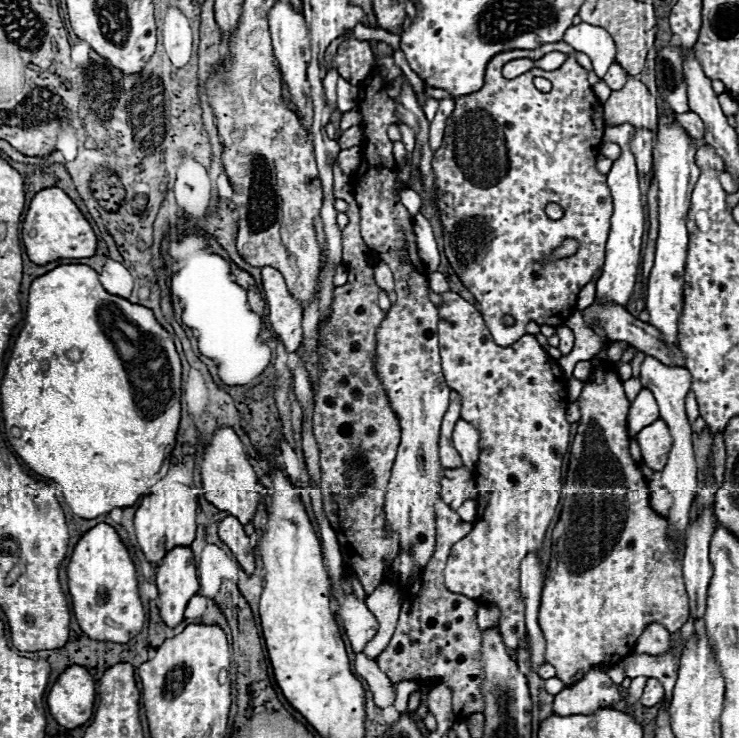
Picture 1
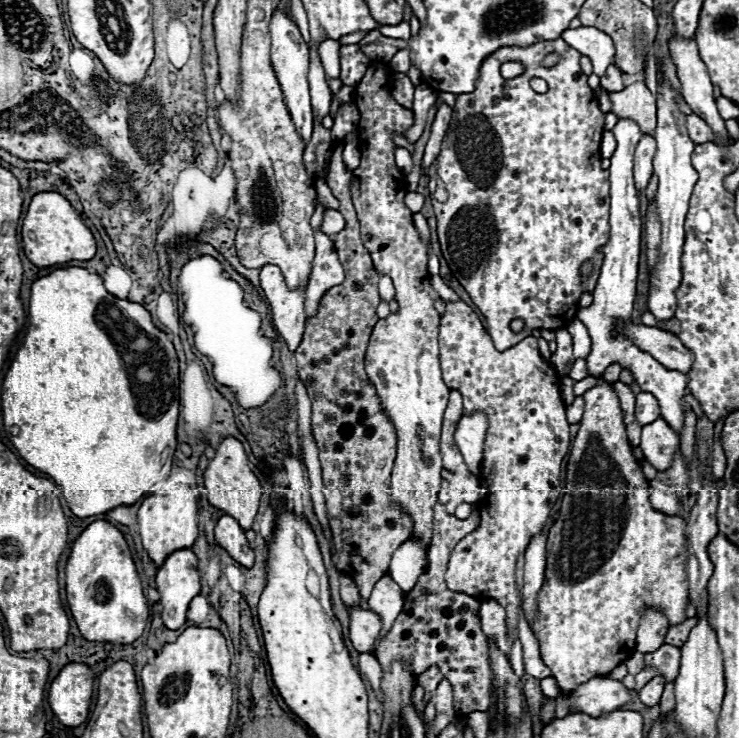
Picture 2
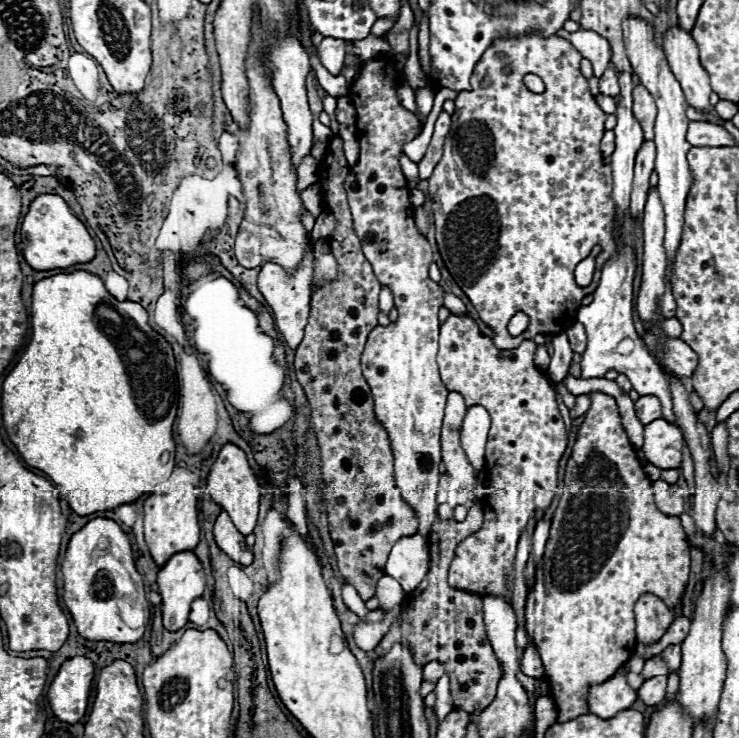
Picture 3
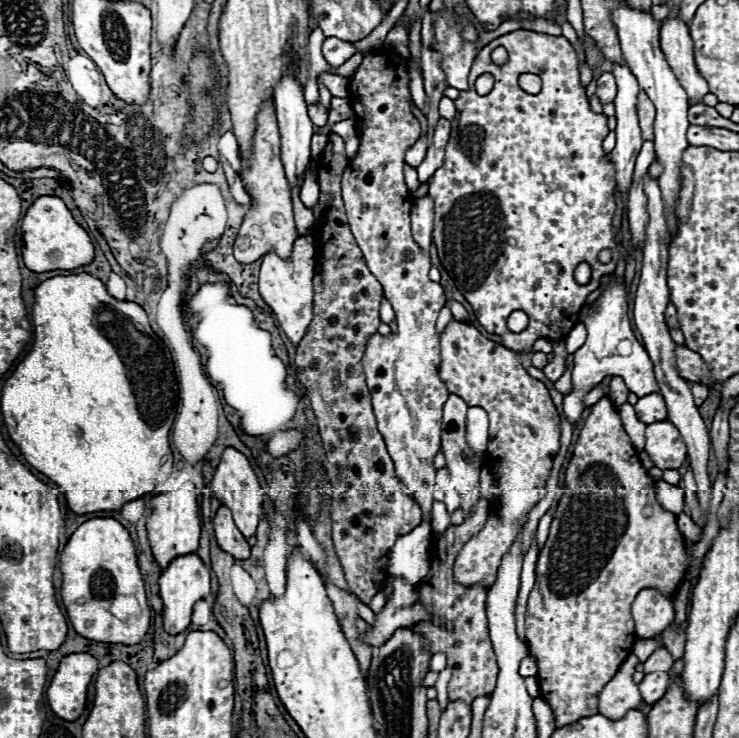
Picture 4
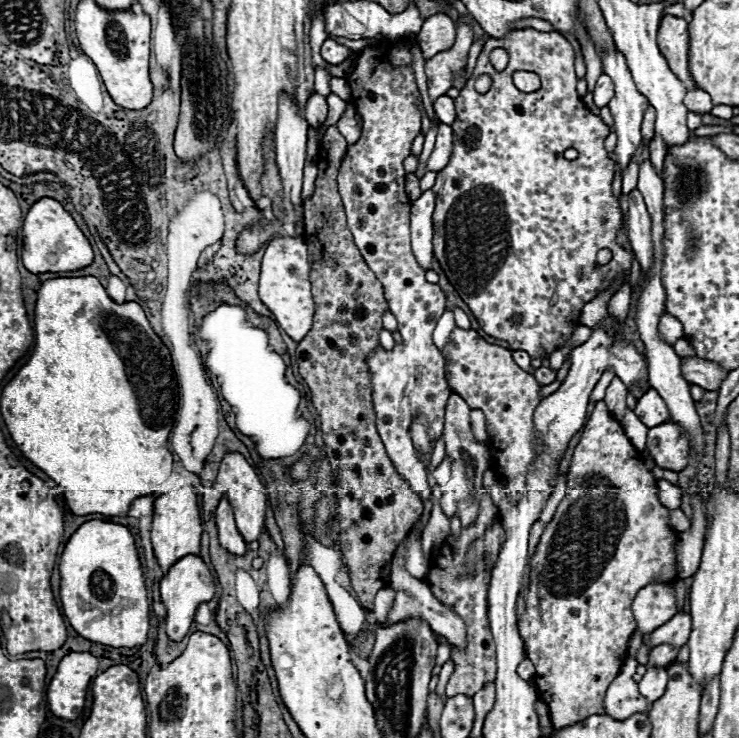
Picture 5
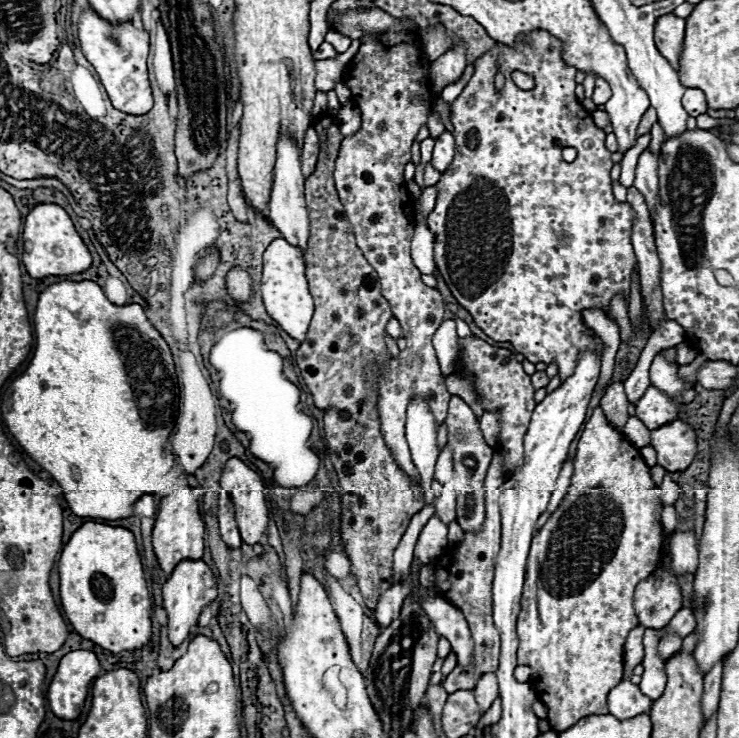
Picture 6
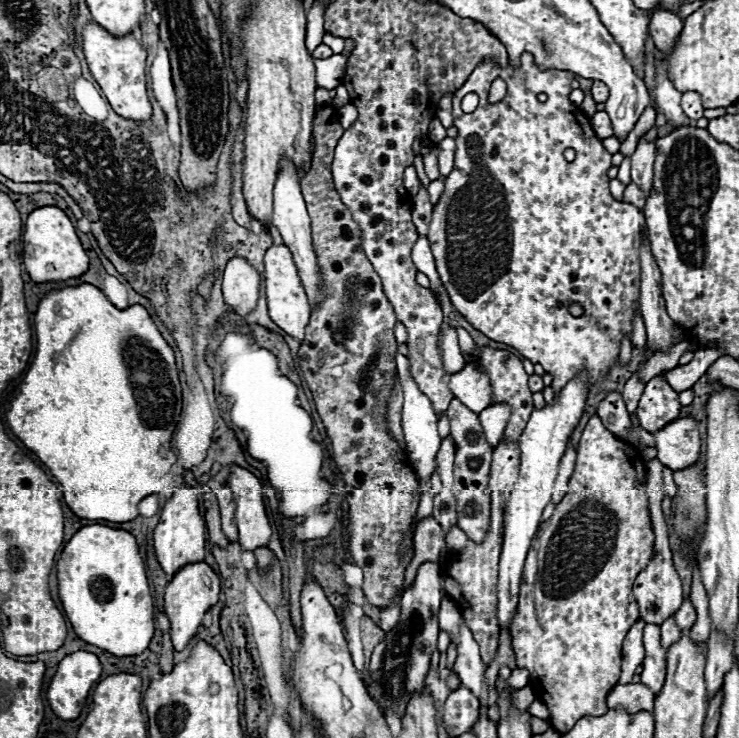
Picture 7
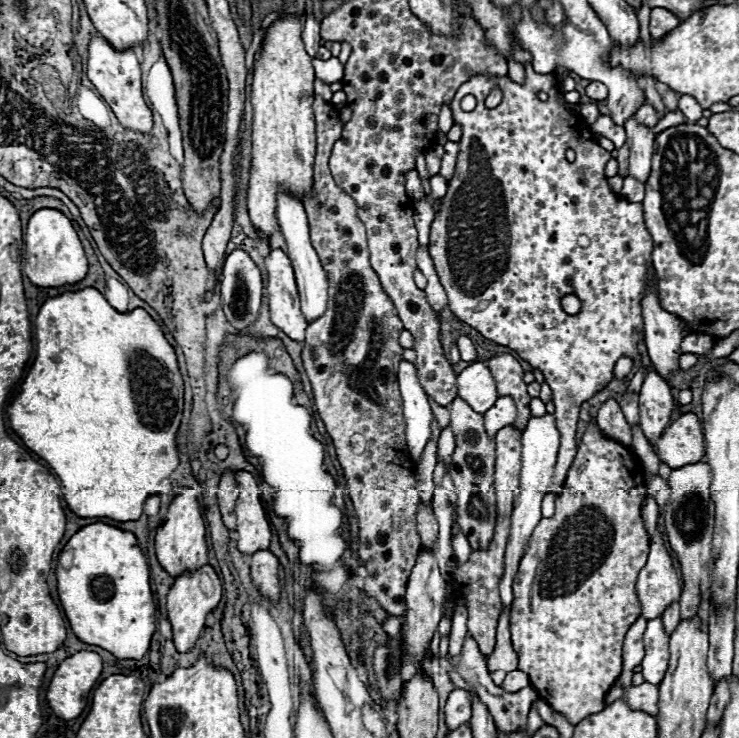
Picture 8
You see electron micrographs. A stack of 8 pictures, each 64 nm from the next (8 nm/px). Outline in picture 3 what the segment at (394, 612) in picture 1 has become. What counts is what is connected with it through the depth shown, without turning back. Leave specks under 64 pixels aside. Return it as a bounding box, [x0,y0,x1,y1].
[376,576,404,610]

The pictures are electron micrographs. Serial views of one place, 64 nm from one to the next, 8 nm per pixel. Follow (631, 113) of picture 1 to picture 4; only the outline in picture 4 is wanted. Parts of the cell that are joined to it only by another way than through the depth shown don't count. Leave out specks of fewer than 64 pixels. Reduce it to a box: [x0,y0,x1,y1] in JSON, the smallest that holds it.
[638,94,654,140]

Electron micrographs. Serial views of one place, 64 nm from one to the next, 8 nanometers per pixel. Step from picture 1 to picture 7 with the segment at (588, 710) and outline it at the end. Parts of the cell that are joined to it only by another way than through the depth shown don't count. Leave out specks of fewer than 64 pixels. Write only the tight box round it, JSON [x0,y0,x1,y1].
[608,684,654,714]

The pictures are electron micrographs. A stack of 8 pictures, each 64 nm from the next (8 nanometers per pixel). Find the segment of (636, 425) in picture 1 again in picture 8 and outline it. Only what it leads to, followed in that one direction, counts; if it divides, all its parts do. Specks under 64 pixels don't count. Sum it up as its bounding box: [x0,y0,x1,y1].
[638,370,674,446]

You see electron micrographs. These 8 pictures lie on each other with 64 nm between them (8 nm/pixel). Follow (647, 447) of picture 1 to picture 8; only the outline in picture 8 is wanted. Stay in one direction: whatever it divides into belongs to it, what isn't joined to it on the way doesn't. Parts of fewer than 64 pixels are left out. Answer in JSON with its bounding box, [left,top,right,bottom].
[656,412,704,468]

